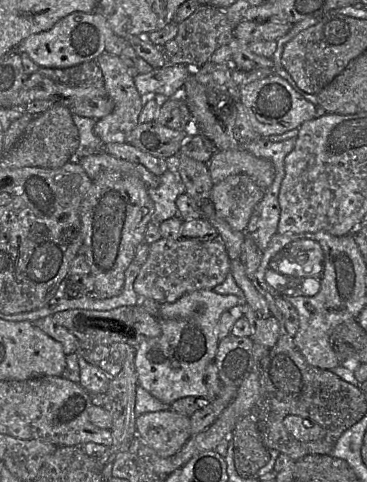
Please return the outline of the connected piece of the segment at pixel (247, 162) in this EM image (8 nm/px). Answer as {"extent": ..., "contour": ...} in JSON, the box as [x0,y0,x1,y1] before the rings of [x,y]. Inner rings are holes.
{"extent":[208,149,273,189],"contour":[[[244,149],[217,150],[209,161],[208,169],[214,185],[231,175],[245,174],[259,187],[267,189],[273,182],[273,164]]]}

